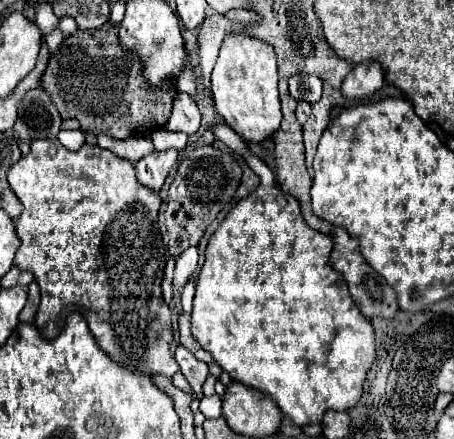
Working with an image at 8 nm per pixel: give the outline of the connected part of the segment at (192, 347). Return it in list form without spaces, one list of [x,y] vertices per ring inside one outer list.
[[[181,314],[179,316],[179,342],[189,352],[193,352],[197,360],[201,360],[205,364],[213,364],[213,356],[209,352],[203,352],[203,348],[195,342],[195,338],[191,334],[191,316],[189,314]]]

